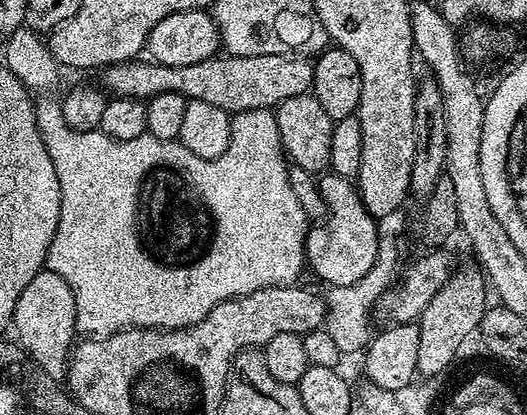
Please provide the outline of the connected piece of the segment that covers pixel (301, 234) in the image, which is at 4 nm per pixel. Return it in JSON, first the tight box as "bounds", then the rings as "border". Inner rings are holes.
{"bounds":[47,110,309,337],"border":[[[274,110],[265,111],[240,111],[231,120],[231,144],[225,153],[216,159],[206,159],[197,157],[190,153],[179,153],[167,151],[158,155],[155,151],[147,148],[149,139],[147,135],[142,135],[129,141],[121,141],[109,137],[98,129],[94,131],[76,131],[68,130],[68,135],[63,135],[59,139],[59,144],[50,148],[51,159],[55,162],[57,177],[61,185],[62,193],[62,213],[59,218],[57,233],[51,242],[47,253],[48,270],[58,273],[69,282],[74,291],[76,299],[76,313],[78,315],[78,330],[80,332],[88,331],[86,334],[91,337],[102,337],[104,335],[114,335],[116,331],[130,329],[132,327],[157,327],[160,329],[178,329],[180,327],[192,327],[199,323],[207,314],[217,305],[221,305],[227,299],[236,299],[239,295],[248,295],[254,291],[260,291],[266,287],[285,287],[296,282],[295,279],[305,271],[305,244],[307,242],[307,232],[309,230],[309,220],[307,214],[303,211],[301,201],[295,192],[295,183],[293,179],[287,176],[287,167],[289,168],[289,159],[283,150],[283,137],[279,121]],[[163,161],[177,161],[179,169],[189,169],[189,173],[197,176],[199,188],[204,191],[209,200],[209,205],[215,207],[217,216],[217,242],[215,243],[215,252],[212,255],[206,255],[202,258],[204,263],[198,262],[199,267],[191,267],[191,271],[163,271],[163,267],[155,267],[151,259],[139,251],[139,243],[135,243],[135,231],[131,231],[131,219],[134,219],[135,213],[135,187],[139,187],[142,179],[148,178],[156,169],[162,168]]]}

